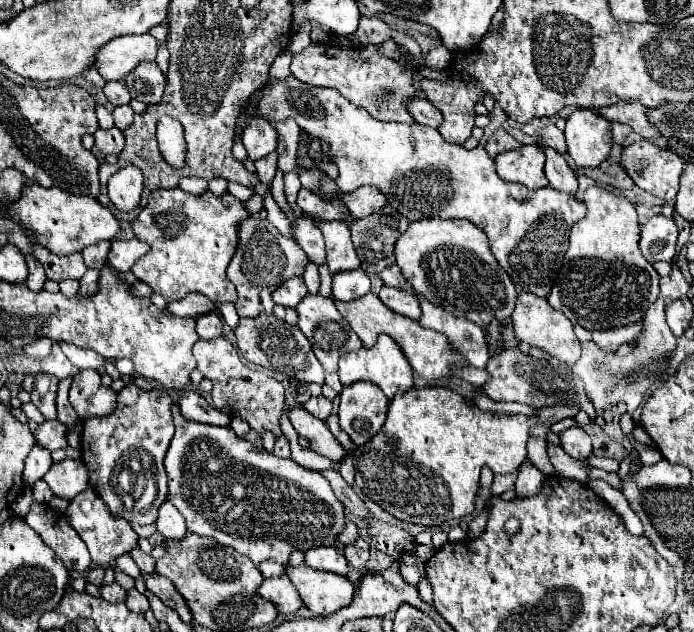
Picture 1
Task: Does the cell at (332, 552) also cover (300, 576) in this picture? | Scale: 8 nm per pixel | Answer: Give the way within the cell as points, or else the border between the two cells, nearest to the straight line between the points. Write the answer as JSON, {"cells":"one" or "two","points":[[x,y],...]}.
{"cells":"two","points":[[305,562],[312,569],[319,569],[320,571],[329,571],[330,573],[336,573],[336,575],[343,575],[344,577],[347,577]]}

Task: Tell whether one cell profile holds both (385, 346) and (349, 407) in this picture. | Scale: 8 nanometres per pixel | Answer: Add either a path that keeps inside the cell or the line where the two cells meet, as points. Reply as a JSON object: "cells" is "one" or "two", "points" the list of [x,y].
{"cells":"two","points":[[343,387],[353,385],[356,381],[369,381],[371,384],[378,385],[389,400]]}

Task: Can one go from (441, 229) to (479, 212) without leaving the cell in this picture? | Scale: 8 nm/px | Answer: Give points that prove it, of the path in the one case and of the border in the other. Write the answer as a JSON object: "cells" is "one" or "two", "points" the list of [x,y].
{"cells":"two","points":[[411,222],[432,217],[447,220],[467,219],[482,229],[488,236],[491,252],[499,264]]}

